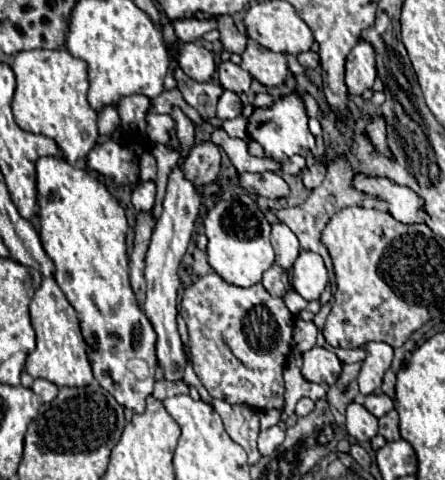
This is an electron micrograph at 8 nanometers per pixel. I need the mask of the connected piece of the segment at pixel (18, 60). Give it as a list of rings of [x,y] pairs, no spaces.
[[[32,49],[32,51],[20,51],[14,61],[12,61],[12,71],[16,75],[16,91],[14,91],[14,99],[12,99],[12,115],[14,121],[18,123],[20,129],[30,131],[30,133],[42,133],[50,139],[54,139],[64,155],[64,159],[68,159],[68,163],[78,163],[80,159],[84,159],[90,149],[96,145],[96,137],[98,137],[98,113],[88,105],[86,93],[88,93],[88,65],[78,59],[72,57],[66,49]]]

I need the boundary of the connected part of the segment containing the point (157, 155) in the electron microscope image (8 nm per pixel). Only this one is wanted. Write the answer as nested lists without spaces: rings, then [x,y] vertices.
[[[154,143],[152,145],[152,155],[156,159],[156,185],[158,185],[158,193],[156,193],[156,203],[152,209],[152,217],[158,219],[162,213],[162,201],[164,201],[164,193],[166,193],[166,181],[168,175],[172,171],[172,167],[178,163],[180,153],[176,149],[172,149],[170,145],[162,145],[162,143]]]

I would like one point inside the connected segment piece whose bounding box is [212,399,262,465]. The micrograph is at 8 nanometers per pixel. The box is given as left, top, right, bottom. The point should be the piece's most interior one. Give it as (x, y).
(241, 422)

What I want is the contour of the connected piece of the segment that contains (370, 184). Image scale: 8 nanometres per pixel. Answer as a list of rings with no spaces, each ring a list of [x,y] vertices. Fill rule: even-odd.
[[[356,175],[354,187],[364,193],[378,195],[380,199],[384,199],[390,205],[390,215],[396,217],[398,221],[408,223],[408,225],[422,223],[422,219],[418,217],[418,209],[422,209],[424,201],[420,201],[420,197],[416,197],[416,193],[412,193],[412,189],[400,187],[384,177],[370,179],[366,175]]]

